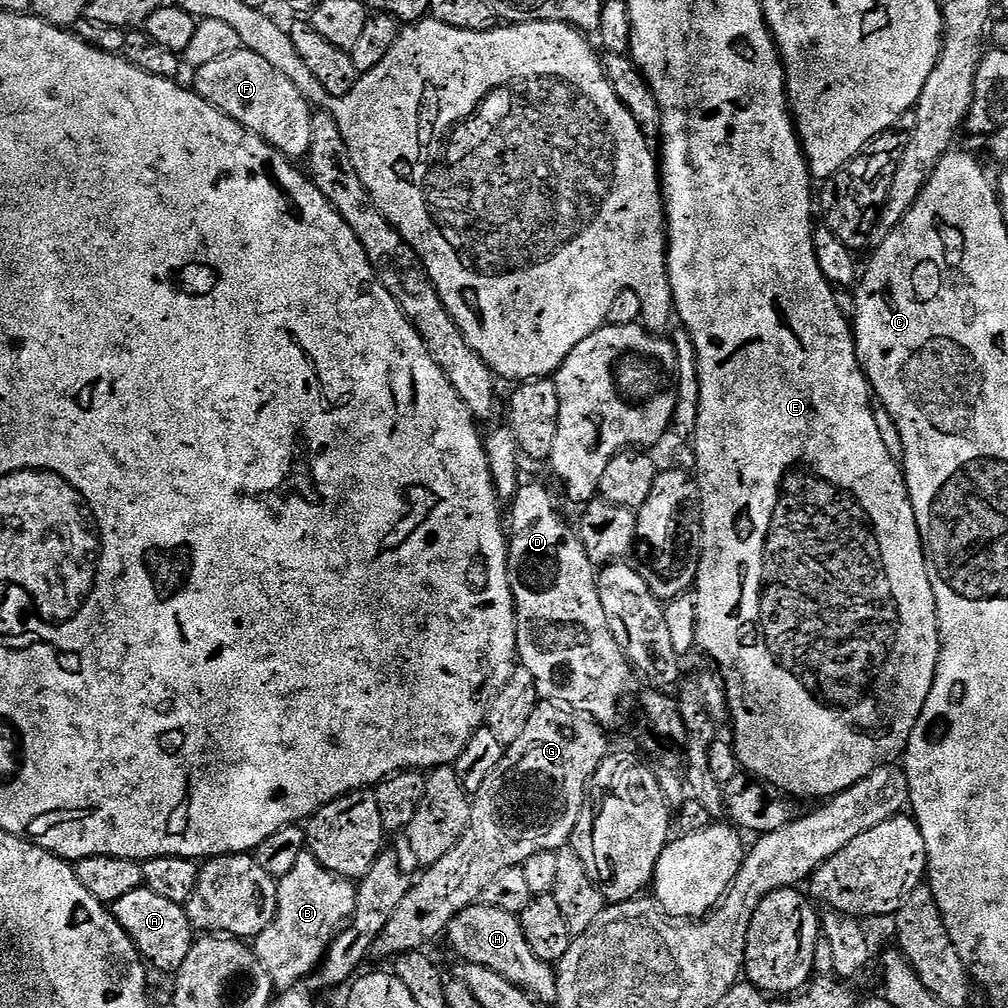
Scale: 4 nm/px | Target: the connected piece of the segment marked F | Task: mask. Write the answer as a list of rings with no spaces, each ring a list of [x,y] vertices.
[[[241,46],[234,54],[226,54],[215,62],[206,62],[206,66],[195,69],[196,76],[190,81],[191,87],[197,96],[200,96],[210,106],[214,106],[224,116],[234,118],[245,128],[247,132],[253,132],[256,136],[273,138],[272,136],[300,136],[306,138],[312,132],[312,117],[314,115],[313,105],[309,104],[307,98],[294,87],[294,82],[274,70],[266,58],[254,54],[246,47]]]

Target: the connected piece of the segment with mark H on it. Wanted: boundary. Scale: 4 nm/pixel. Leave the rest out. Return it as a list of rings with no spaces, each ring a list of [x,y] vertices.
[[[483,902],[471,904],[452,919],[446,933],[447,940],[449,946],[461,956],[461,961],[486,966],[494,970],[494,974],[502,974],[502,978],[514,982],[514,986],[537,1001],[555,1001],[556,973],[553,965],[542,962],[534,950],[530,950],[530,942],[526,942],[526,934],[522,934],[517,913],[498,910]]]

